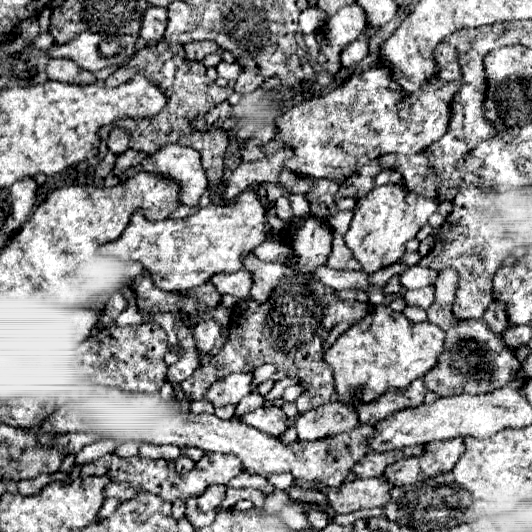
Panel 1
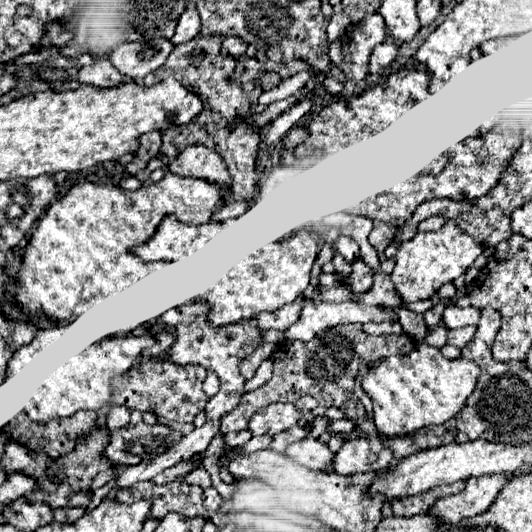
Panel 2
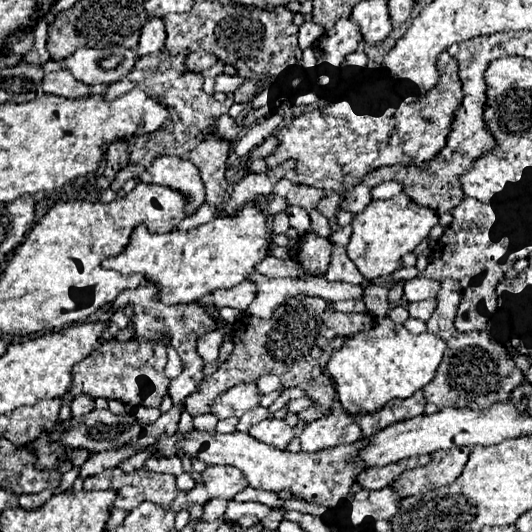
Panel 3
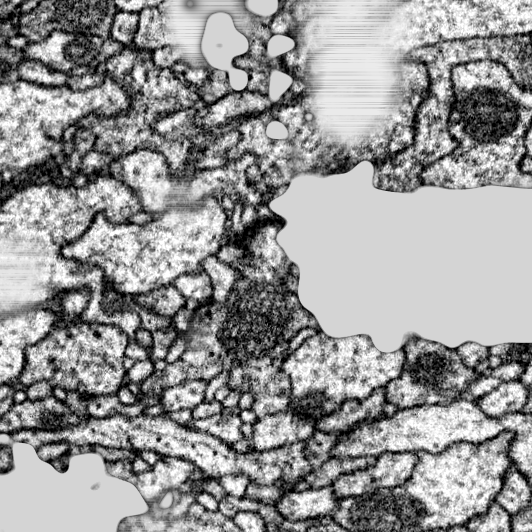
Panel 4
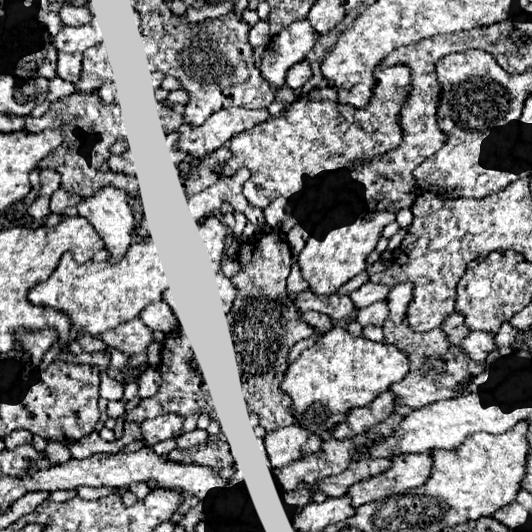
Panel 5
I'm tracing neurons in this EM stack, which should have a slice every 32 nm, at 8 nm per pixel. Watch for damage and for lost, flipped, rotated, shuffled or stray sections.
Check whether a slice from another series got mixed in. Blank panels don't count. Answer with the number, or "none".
none

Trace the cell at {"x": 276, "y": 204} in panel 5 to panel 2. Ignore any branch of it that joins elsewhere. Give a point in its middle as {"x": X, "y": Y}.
{"x": 382, "y": 236}

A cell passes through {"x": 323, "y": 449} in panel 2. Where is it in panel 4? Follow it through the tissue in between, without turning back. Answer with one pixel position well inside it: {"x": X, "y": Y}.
{"x": 225, "y": 428}

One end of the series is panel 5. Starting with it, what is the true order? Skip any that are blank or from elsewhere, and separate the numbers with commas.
5, 4, 1, 3, 2

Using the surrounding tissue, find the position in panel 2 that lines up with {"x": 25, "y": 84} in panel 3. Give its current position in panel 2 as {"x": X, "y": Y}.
{"x": 65, "y": 76}

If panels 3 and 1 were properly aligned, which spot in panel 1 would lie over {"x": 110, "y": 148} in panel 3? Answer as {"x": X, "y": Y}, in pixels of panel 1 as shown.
{"x": 111, "y": 133}

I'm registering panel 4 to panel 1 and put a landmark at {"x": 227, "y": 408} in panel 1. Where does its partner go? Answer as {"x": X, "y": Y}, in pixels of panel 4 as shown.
{"x": 185, "y": 412}

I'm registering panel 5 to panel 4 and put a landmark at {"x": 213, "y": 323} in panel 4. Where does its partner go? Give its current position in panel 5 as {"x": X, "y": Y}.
{"x": 184, "y": 352}

